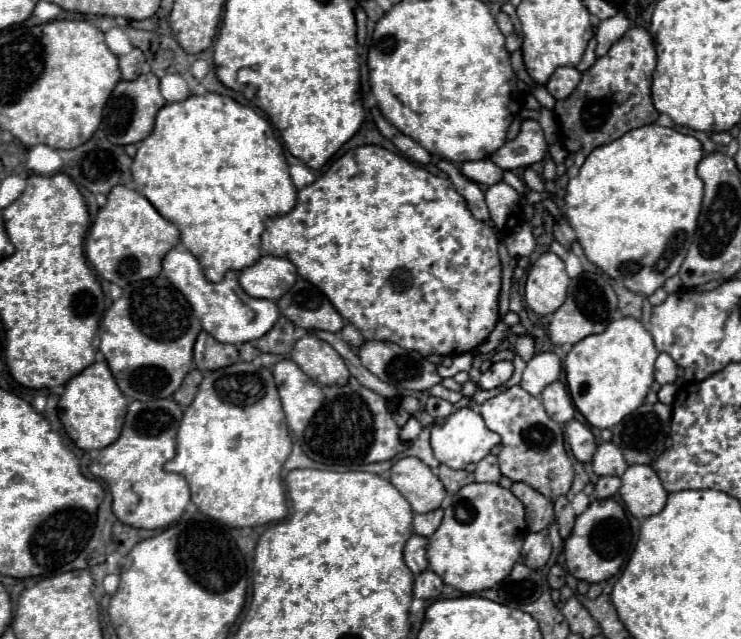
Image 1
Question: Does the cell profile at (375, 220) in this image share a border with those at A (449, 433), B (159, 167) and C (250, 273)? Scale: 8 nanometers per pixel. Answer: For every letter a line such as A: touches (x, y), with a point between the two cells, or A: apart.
A: apart
B: touches (273, 217)
C: touches (284, 257)

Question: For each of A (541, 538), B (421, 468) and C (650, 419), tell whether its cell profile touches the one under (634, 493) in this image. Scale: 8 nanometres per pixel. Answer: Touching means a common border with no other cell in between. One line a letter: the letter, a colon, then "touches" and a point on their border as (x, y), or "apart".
A: apart
B: apart
C: touches (640, 463)

